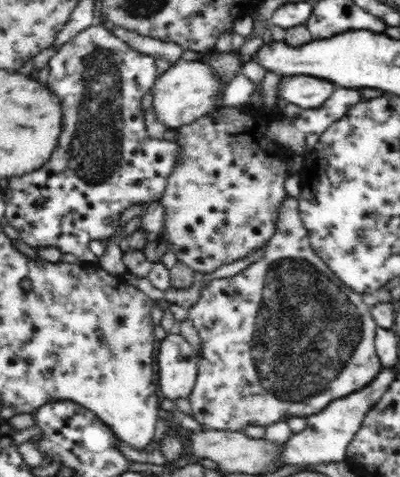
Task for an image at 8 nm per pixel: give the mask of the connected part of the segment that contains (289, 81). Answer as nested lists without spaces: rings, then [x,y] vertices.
[[[282,77],[274,88],[276,98],[294,104],[302,109],[318,108],[322,106],[335,87],[332,82],[314,77]]]

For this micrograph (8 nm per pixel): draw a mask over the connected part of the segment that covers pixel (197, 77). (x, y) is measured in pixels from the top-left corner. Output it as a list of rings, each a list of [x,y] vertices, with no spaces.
[[[185,59],[171,63],[170,68],[159,74],[157,80],[154,80],[153,88],[150,88],[154,117],[158,123],[166,127],[166,130],[174,130],[182,125],[193,123],[209,114],[214,104],[217,104],[218,88],[220,88],[218,78],[210,71],[208,65],[198,60],[186,61]]]

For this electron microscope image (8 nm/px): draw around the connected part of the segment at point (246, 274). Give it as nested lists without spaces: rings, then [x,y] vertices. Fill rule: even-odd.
[[[297,197],[282,200],[281,208],[278,208],[278,221],[276,232],[268,242],[261,259],[248,268],[236,274],[234,277],[216,278],[211,280],[204,289],[194,306],[188,307],[189,319],[198,331],[202,344],[202,356],[200,356],[200,372],[197,374],[196,384],[190,394],[190,408],[194,420],[213,431],[243,431],[248,425],[260,425],[266,427],[276,422],[286,421],[293,417],[308,417],[325,410],[331,403],[343,397],[349,396],[359,389],[372,384],[375,376],[382,370],[383,364],[376,351],[375,338],[376,321],[369,308],[362,301],[362,294],[348,288],[330,267],[313,251],[306,227],[303,226],[299,211]]]

